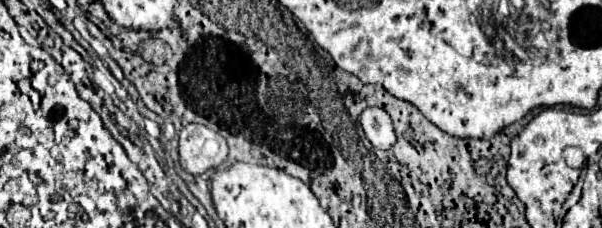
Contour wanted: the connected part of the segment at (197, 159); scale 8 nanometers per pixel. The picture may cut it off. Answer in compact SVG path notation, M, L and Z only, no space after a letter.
M189 124L179 134L179 162L183 170L197 176L209 168L217 168L227 156L225 140L201 124Z

